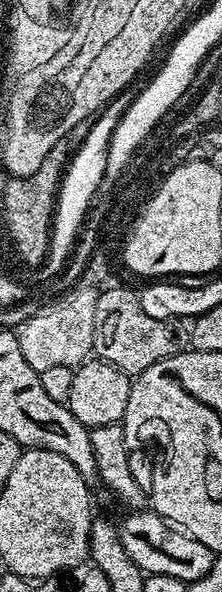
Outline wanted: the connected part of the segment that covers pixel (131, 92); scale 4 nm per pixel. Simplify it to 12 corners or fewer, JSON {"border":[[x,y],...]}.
{"border":[[138,96],[101,110],[57,193],[41,279],[66,267],[106,172],[110,138]]}

